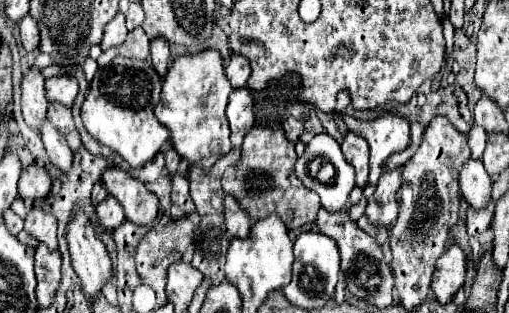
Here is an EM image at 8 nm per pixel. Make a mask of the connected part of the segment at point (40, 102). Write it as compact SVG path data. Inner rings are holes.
M29 67L21 81L21 107L25 123L33 129L39 129L39 125L47 119L47 99L45 99L45 87L43 87L43 73L35 67Z

